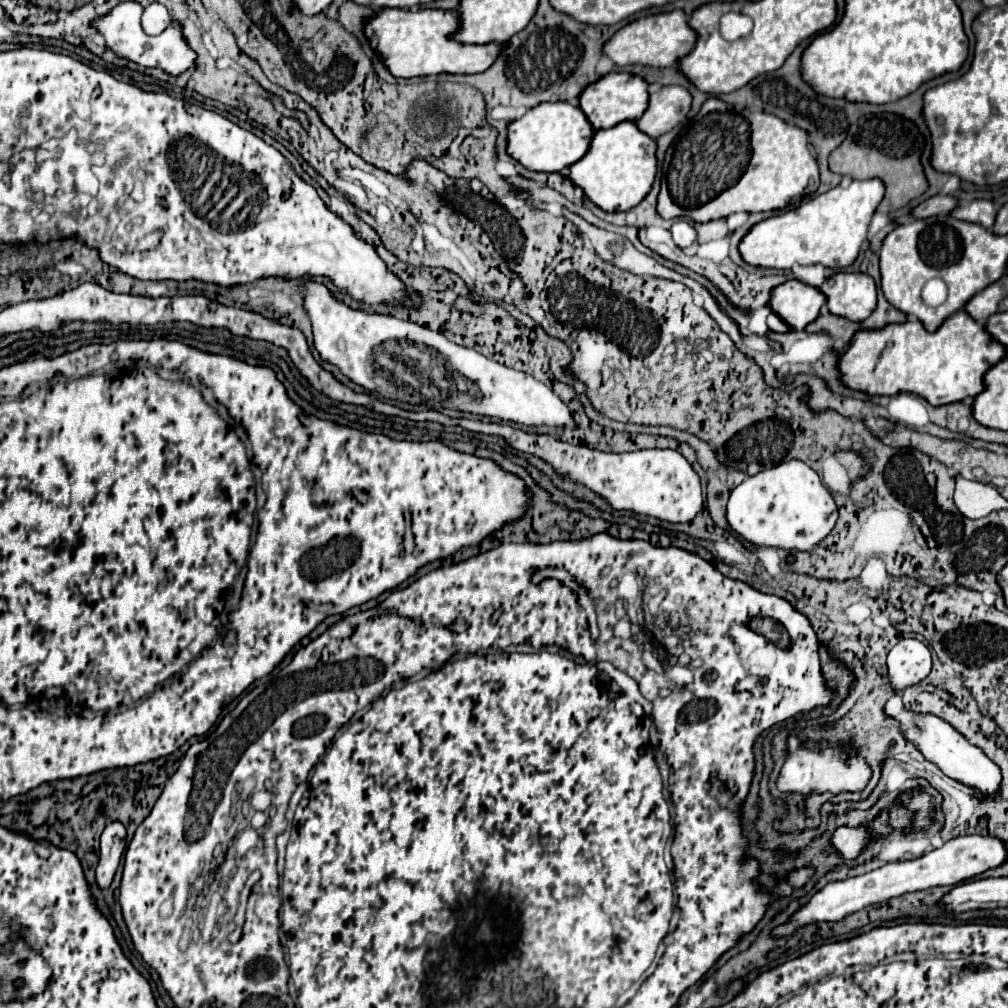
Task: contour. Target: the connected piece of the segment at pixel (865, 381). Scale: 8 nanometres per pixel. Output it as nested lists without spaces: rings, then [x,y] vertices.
[[[959,310],[951,318],[947,318],[937,332],[927,332],[925,326],[917,320],[907,320],[903,324],[889,324],[883,330],[859,330],[849,344],[849,348],[839,358],[839,370],[843,382],[855,390],[863,390],[867,394],[893,396],[897,392],[913,392],[923,396],[933,406],[961,402],[967,396],[977,396],[985,390],[983,378],[989,368],[1001,362],[1007,356],[1007,348],[997,340],[987,336],[987,326],[983,322],[973,320],[965,310]]]

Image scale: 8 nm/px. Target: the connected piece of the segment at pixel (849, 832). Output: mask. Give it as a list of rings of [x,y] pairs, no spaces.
[[[837,828],[833,834],[833,846],[835,850],[841,852],[845,860],[853,860],[855,856],[861,854],[861,848],[869,840],[869,830],[867,828]]]

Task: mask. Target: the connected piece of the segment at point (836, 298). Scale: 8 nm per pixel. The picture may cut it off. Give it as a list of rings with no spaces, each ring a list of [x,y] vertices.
[[[837,272],[819,288],[827,296],[827,308],[853,322],[863,322],[877,306],[877,286],[869,274]]]

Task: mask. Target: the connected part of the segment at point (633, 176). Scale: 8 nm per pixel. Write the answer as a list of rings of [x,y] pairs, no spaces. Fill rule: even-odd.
[[[621,122],[609,130],[597,130],[589,152],[571,166],[571,182],[583,188],[585,196],[607,212],[629,210],[651,192],[657,174],[655,140],[637,128],[635,122]]]

